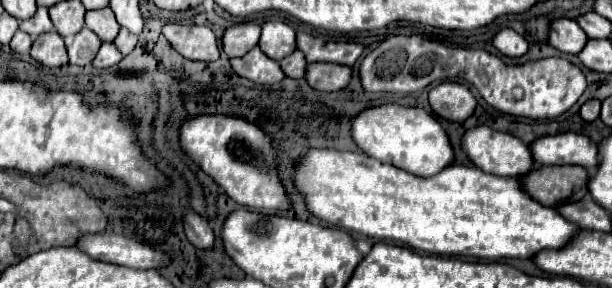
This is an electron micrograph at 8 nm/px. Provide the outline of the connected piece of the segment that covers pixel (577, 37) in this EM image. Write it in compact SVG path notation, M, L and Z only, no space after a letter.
M558 19L552 23L550 45L556 47L558 51L568 53L568 55L578 55L586 43L588 43L588 35L580 29L576 21Z

